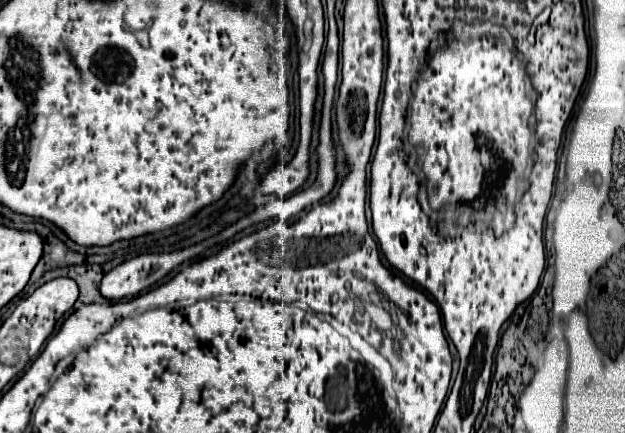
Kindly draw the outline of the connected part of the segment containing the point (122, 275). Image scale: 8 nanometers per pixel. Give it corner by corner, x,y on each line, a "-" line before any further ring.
252,216
242,218
240,222
236,222
236,224
232,224
230,228
226,228
224,232
220,232
216,238
210,238
210,240
206,240
206,242
202,242
202,244
196,244
196,246
186,248
186,250
180,250
180,252
170,252
170,254
142,254
142,256
136,256
136,258
132,258
132,260
128,260
128,262
116,266
114,270
110,270
110,272
102,278
100,294
102,294
106,300
110,300
110,302
120,302
120,300
136,298
140,292
144,292
144,290
148,290
150,286
154,286
158,280
162,280
166,274
170,274
170,272
172,272
174,268
178,268
180,264
190,262
192,258
204,254
206,250
210,250
210,248
216,246
216,244
222,244
222,242
232,240
238,232
242,232
242,230
246,230
246,228
258,224
258,222
266,222
266,220
262,220
262,218
268,218
268,216
256,216
256,218
258,218
258,220
252,220

